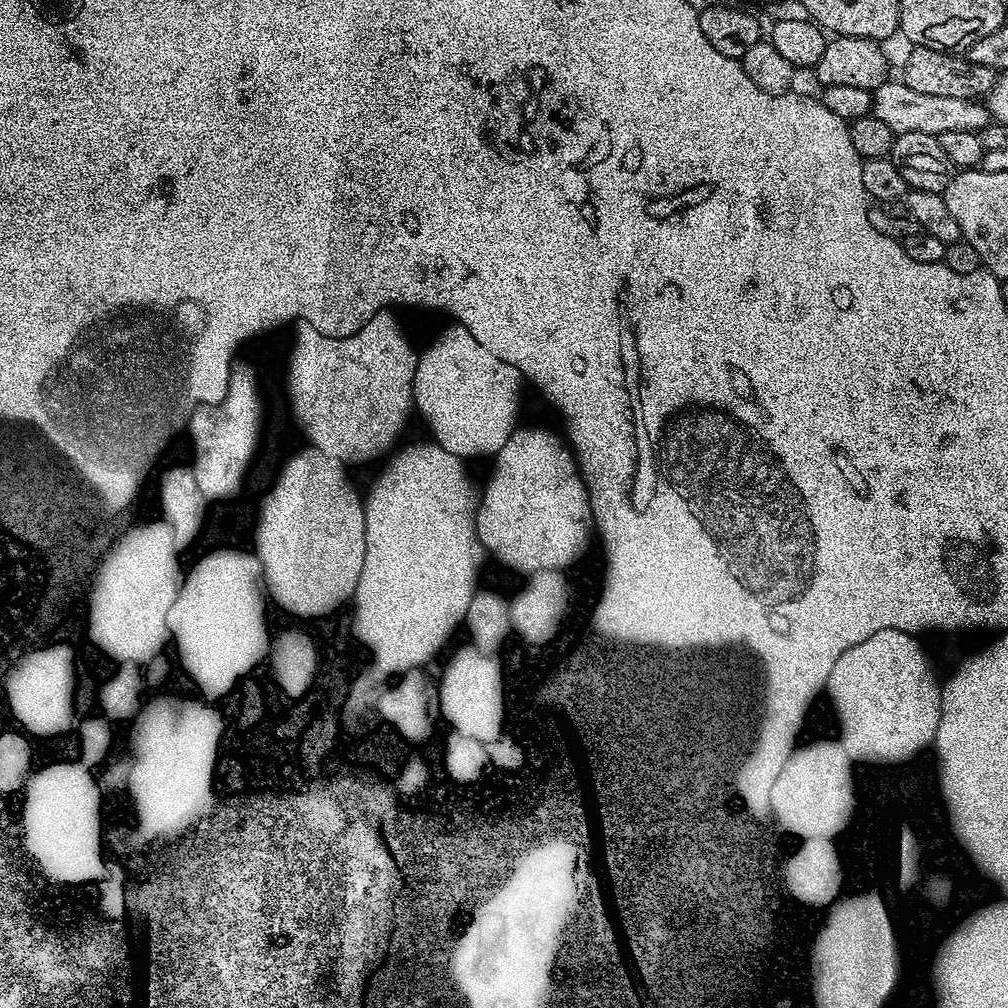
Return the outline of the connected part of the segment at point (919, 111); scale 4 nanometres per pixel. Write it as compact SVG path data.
M886 82L873 91L872 114L890 126L893 135L902 133L924 133L940 136L947 131L981 132L992 122L985 103L977 100L953 97L935 97L934 94L919 93L902 82Z

